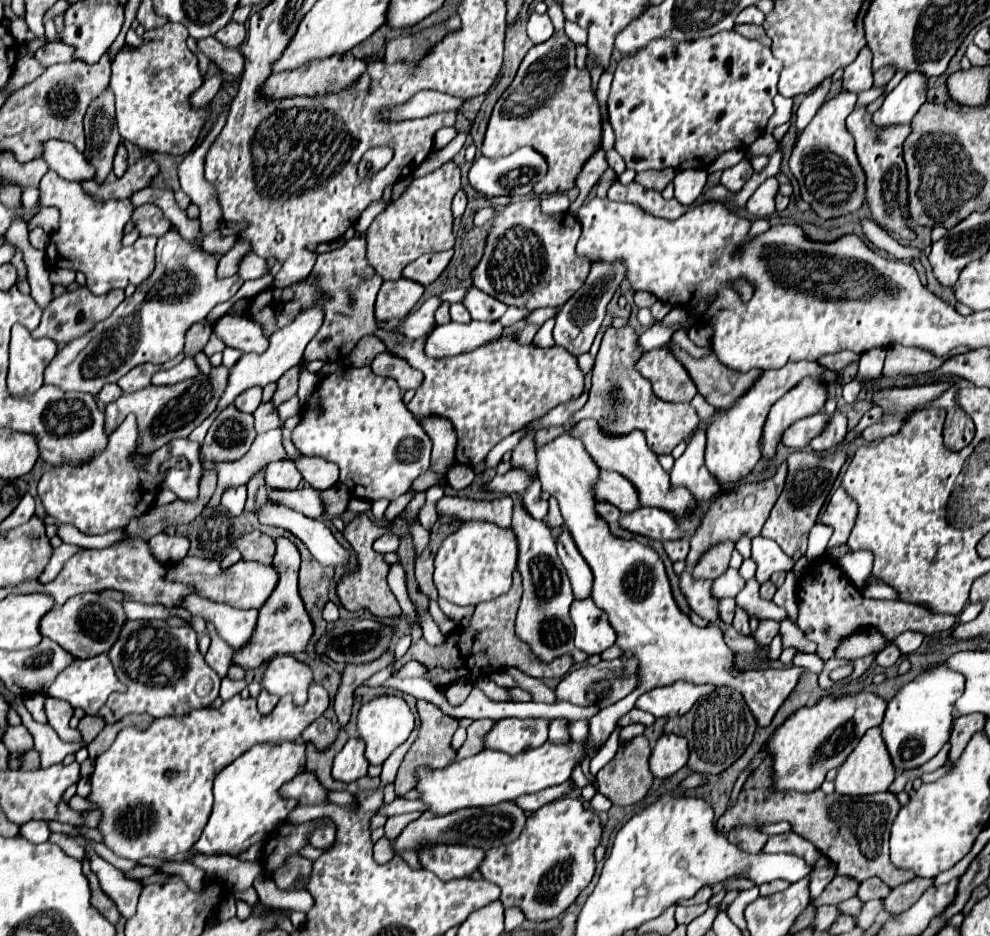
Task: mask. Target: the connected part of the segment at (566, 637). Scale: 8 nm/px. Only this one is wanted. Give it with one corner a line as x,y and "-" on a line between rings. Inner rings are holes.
512,494
512,498
514,498
512,528
514,534
518,536
518,570
522,574
524,586
522,604
516,616
516,634
544,662
552,662
562,654
572,654
574,662
584,662
588,654
574,646
574,624
570,618
570,604
574,602
574,594
566,570
556,554
556,536
546,528
542,520
534,520
524,510
524,506
518,500
518,494

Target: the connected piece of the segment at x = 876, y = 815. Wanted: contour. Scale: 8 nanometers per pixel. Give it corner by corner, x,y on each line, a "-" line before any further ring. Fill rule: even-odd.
768,756
756,772
748,776
744,782
738,800
726,806
726,812
718,820
718,830
728,834
730,828
740,824
758,822
782,822
786,820
792,826
792,832
810,840
830,862
836,864
838,876
848,876
854,880
866,880
878,876
890,888
904,884
916,874
912,870
896,868
890,862
888,838
890,826
898,814
898,800
890,792
870,794
870,796
840,796
840,794
824,794
822,790
814,790
808,794
802,792
780,792
774,788
774,768
772,756

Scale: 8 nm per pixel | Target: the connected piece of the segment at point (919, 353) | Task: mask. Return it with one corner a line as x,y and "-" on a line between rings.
894,346
886,350
886,362
884,362
884,374
886,376
902,376
902,374
922,374
922,372
934,372
940,368
948,358
956,354
970,352
970,348
956,348
950,352
950,356
934,356
932,352
920,350
920,348
906,348
906,346

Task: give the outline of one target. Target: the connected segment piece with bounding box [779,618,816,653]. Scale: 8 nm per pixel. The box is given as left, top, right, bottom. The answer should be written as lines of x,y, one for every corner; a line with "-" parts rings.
786,618
780,623
780,634
782,635
783,649
794,647
804,653
815,653
816,644
809,641
796,624

